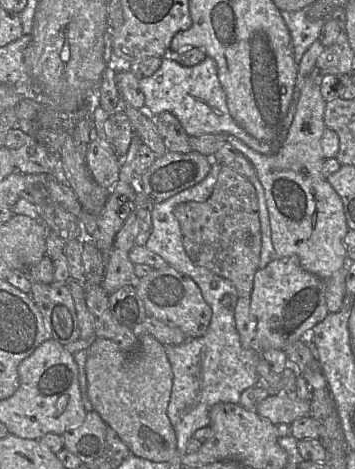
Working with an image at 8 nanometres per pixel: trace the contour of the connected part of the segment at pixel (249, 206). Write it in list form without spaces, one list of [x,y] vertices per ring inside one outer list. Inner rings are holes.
[[[228,166],[219,168],[211,196],[205,202],[185,202],[174,209],[185,251],[201,267],[230,280],[239,297],[250,298],[254,276],[260,269],[262,233],[255,187]]]

